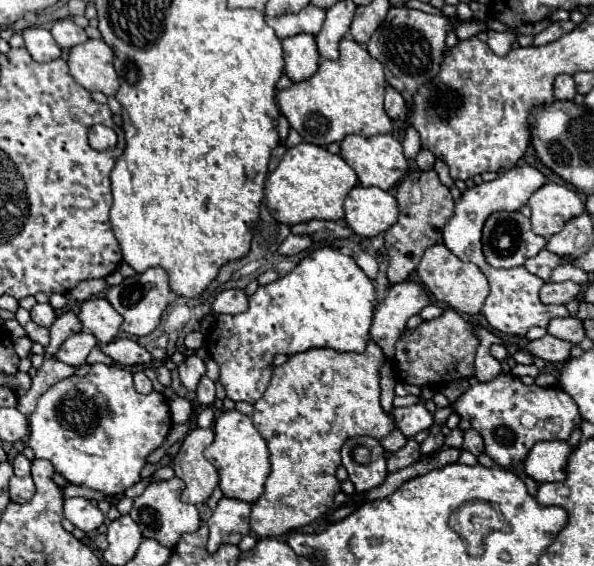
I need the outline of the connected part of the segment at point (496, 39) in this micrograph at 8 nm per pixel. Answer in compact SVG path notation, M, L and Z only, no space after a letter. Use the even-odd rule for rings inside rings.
M488 32L488 46L498 56L508 54L514 40L516 38L512 38L512 32Z

